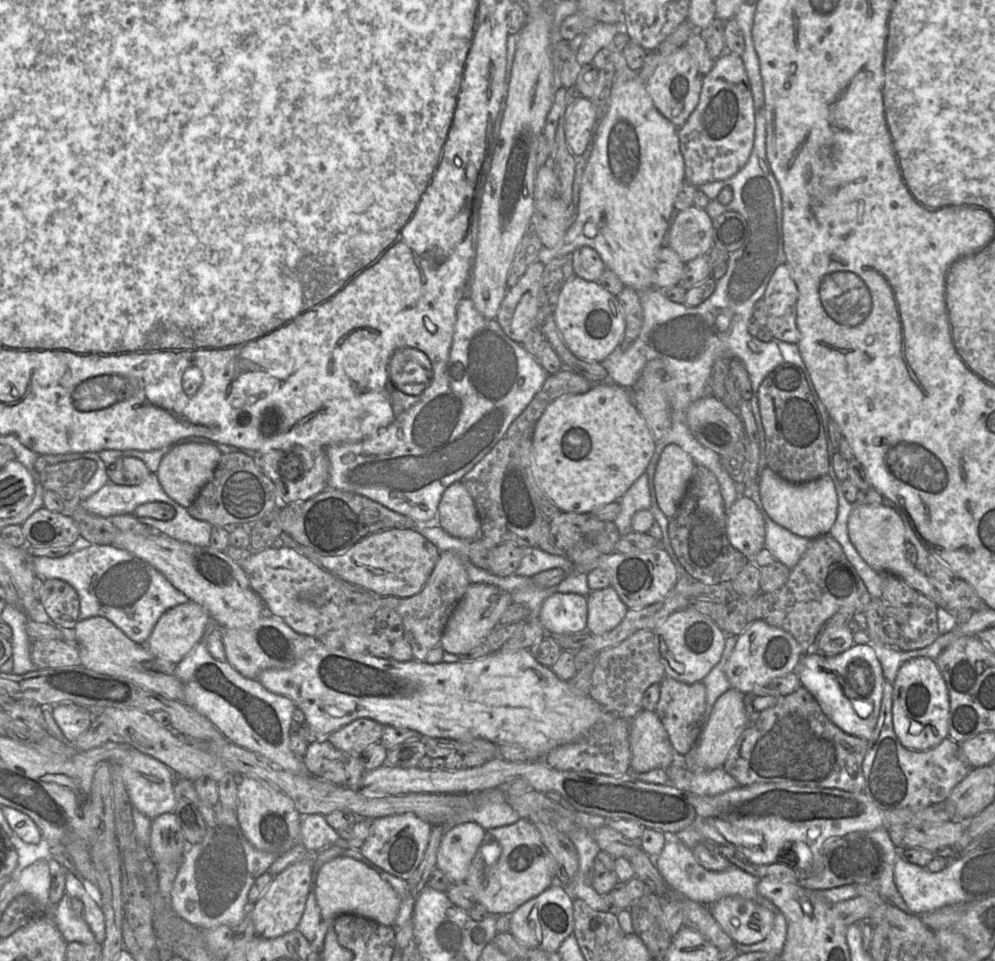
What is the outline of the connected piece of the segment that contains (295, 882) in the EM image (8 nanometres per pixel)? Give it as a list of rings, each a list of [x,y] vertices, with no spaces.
[[[310,856],[295,862],[273,876],[271,883],[254,903],[252,919],[257,937],[272,939],[297,929],[311,889],[312,858]]]

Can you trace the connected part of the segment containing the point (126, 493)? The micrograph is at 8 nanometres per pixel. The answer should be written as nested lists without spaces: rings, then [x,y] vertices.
[[[155,473],[134,486],[117,485],[109,481],[80,505],[92,515],[107,518],[133,514],[139,505],[148,502],[164,502],[176,508],[177,502],[165,493]]]

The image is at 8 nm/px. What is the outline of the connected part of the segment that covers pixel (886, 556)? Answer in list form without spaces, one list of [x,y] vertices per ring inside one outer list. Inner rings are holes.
[[[855,503],[848,517],[847,528],[851,543],[872,569],[879,573],[888,573],[899,577],[918,593],[935,602],[938,607],[945,608],[940,593],[926,574],[919,571],[905,557],[906,533],[903,513],[900,515],[883,504],[865,505]]]

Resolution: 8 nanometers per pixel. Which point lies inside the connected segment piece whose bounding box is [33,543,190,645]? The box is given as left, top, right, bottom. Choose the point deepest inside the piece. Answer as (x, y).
(111, 582)

